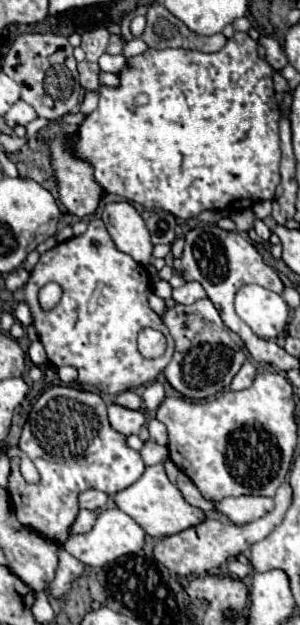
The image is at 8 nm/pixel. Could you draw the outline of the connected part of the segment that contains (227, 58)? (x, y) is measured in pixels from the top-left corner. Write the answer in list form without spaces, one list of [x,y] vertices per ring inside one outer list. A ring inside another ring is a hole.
[[[235,32],[235,36],[227,40],[225,48],[219,52],[213,52],[213,54],[203,54],[203,52],[183,50],[183,48],[179,48],[179,50],[175,50],[175,48],[167,48],[167,50],[149,48],[147,52],[143,52],[139,56],[131,56],[131,58],[127,58],[127,68],[119,72],[119,86],[117,88],[109,88],[109,86],[99,88],[97,110],[91,112],[89,116],[85,116],[85,120],[79,124],[77,132],[69,138],[73,154],[75,154],[75,158],[89,162],[93,166],[93,170],[95,170],[93,178],[103,186],[105,192],[117,194],[129,202],[139,202],[145,208],[163,208],[181,220],[195,218],[203,210],[211,210],[211,208],[219,210],[223,214],[231,214],[231,212],[249,208],[251,200],[253,202],[271,200],[277,184],[281,182],[281,178],[279,178],[281,150],[279,150],[279,108],[277,108],[275,96],[271,94],[273,68],[265,62],[267,60],[257,54],[257,42],[247,32]],[[139,94],[147,94],[149,102],[141,104],[141,106],[135,104],[135,98]]]

